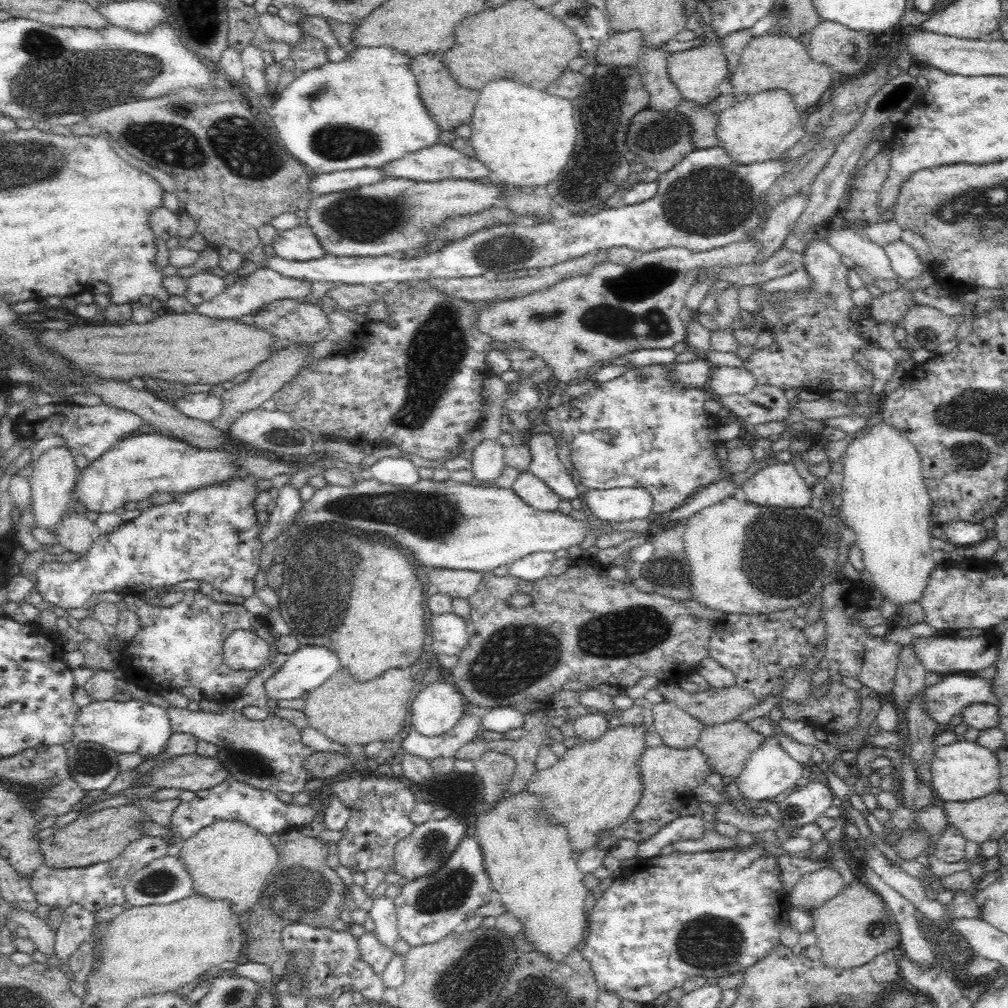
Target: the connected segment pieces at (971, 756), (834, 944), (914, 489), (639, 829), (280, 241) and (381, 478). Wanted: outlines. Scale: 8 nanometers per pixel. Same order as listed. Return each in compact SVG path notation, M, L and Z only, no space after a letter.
M972 735L965 739L938 746L930 763L932 773L931 789L939 802L964 802L982 798L994 790L999 790L1000 763L994 751L978 745Z
M854 880L849 885L846 885L840 894L829 901L824 902L822 906L818 906L808 912L813 920L813 931L816 933L816 945L820 947L822 960L831 968L856 968L856 966L864 966L871 962L875 957L878 957L883 952L890 949L895 949L901 944L901 936L899 926L894 915L891 917L886 913L886 905L879 894L876 894L869 885L861 880Z
M878 417L875 426L869 427L866 424L864 429L855 433L852 442L846 446L842 460L844 481L840 498L842 500L840 518L854 531L856 546L860 548L864 566L870 574L869 586L878 589L886 600L896 604L898 614L904 604L922 600L930 572L937 566L932 558L933 549L930 547L933 525L932 501L928 489L924 487L918 451L896 428Z
M665 745L646 748L646 752L640 756L638 766L643 786L639 803L628 820L610 834L613 840L629 838L641 843L654 833L658 833L668 822L680 818L678 808L680 798L690 794L696 786L706 783L706 777L714 772L702 751L696 747L684 751Z
M302 222L292 230L278 230L272 242L274 252L280 258L303 262L322 258L326 255L312 229Z
M385 457L369 468L373 478L382 484L411 486L421 480L418 462L411 457Z

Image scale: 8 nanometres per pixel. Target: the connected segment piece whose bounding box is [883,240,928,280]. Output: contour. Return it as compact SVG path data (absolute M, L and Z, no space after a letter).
M901 240L892 242L884 246L883 249L886 252L886 257L890 259L892 271L899 280L918 278L928 268L921 262L915 250Z

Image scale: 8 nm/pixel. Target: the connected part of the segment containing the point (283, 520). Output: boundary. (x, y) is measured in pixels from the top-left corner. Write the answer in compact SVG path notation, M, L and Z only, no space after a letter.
M289 481L279 489L278 497L275 500L276 506L270 512L267 523L264 526L260 525L258 537L264 545L276 539L303 507L298 488L294 488Z

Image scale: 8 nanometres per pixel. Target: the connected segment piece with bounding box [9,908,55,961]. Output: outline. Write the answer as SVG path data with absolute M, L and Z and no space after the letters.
M10 908L11 915L9 918L14 920L16 924L20 924L27 928L28 937L44 955L47 955L51 961L55 955L55 932L48 927L48 923L44 919L37 917L34 912L26 912L25 910L17 910Z

